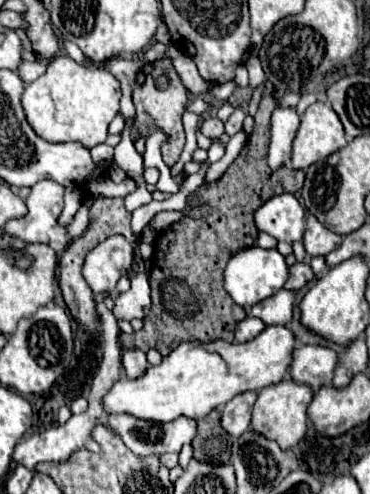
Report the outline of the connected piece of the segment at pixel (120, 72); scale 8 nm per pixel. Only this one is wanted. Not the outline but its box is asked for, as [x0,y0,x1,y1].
[106,57,142,117]

